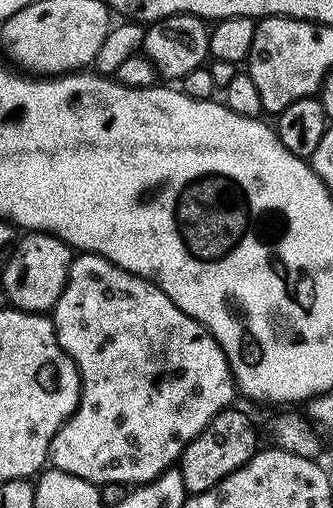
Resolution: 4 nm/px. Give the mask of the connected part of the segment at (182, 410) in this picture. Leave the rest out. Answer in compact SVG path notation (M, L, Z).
M80 252L72 260L67 282L53 310L53 320L59 346L69 354L79 369L79 405L74 415L57 431L57 435L53 435L49 458L54 468L68 472L69 475L79 476L80 479L87 480L98 487L111 483L128 487L148 485L178 462L179 456L187 447L187 442L201 435L201 431L205 431L208 423L221 410L232 408L236 404L235 377L231 374L225 351L221 351L217 339L213 339L211 332L200 321L193 319L185 311L181 311L181 307L177 307L177 303L173 303L173 299L169 299L169 295L165 295L165 291L161 291L155 282L148 281L146 277L138 277L136 273L131 273L128 269L117 267L109 259L97 253Z

